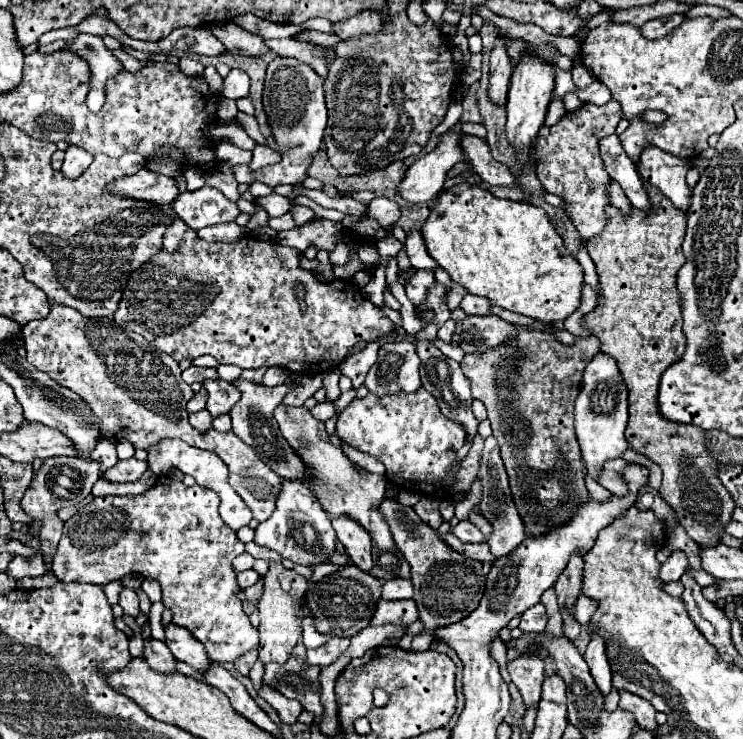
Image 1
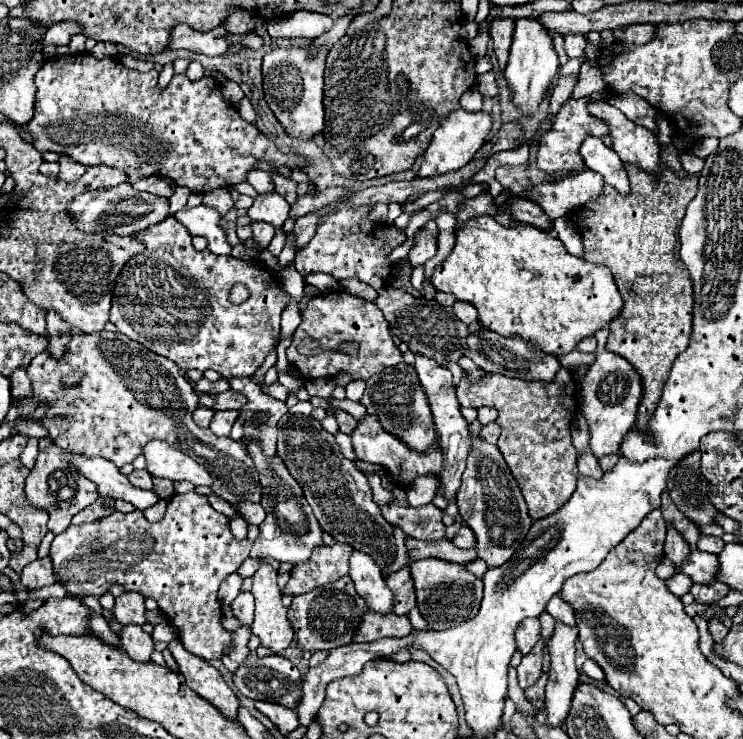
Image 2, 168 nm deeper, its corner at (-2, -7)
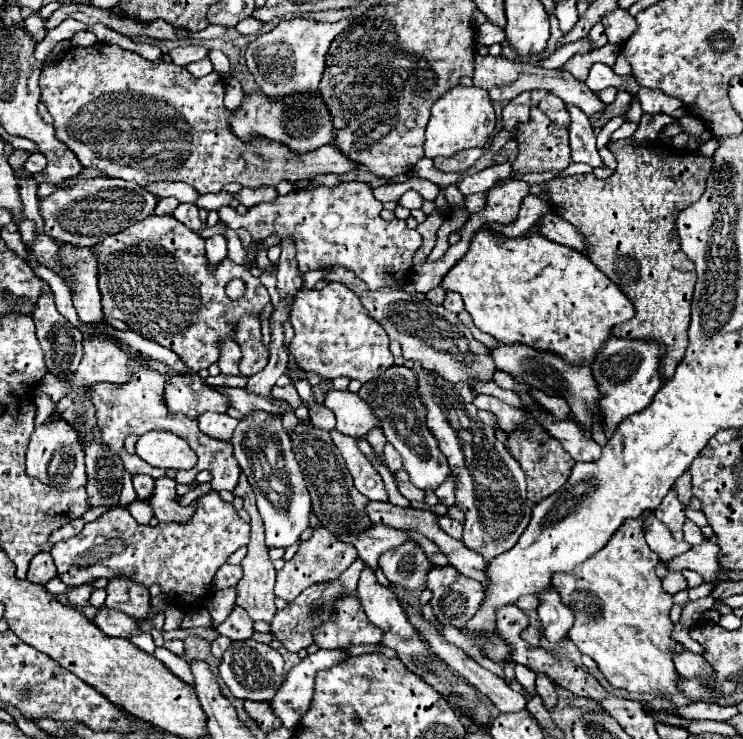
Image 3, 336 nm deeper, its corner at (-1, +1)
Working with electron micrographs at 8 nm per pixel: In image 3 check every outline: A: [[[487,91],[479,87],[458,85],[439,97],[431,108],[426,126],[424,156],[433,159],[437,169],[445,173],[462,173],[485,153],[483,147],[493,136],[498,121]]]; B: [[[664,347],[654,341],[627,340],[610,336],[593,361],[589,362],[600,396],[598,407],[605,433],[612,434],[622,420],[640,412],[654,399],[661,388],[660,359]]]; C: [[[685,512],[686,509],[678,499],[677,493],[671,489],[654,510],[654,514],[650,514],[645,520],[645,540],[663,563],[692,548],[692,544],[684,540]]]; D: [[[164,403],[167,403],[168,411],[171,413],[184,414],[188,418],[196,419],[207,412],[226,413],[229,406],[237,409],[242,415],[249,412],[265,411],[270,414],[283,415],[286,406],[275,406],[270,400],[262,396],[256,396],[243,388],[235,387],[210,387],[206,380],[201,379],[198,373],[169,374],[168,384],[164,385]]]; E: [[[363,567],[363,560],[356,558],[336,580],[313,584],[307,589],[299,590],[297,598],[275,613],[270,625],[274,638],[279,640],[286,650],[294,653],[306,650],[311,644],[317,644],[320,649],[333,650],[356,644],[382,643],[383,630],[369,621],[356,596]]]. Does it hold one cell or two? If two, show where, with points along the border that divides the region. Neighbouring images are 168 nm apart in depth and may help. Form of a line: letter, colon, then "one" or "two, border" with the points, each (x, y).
A: two, border (482, 147), (468, 147), (448, 157), (438, 155), (433, 159)
B: one
C: two, border (653, 515), (677, 540), (683, 540)
D: two, border (213, 388), (223, 396), (230, 405)
E: two, border (355, 593), (343, 595), (335, 603), (333, 617), (322, 622), (313, 631), (314, 643)

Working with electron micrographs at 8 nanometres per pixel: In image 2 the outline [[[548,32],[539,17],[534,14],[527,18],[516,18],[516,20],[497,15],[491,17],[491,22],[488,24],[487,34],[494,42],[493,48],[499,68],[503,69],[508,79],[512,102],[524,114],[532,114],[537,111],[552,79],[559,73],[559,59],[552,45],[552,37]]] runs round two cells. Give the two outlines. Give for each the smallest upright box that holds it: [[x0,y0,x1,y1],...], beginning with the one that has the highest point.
[[503,14,559,114],[487,16,515,69]]

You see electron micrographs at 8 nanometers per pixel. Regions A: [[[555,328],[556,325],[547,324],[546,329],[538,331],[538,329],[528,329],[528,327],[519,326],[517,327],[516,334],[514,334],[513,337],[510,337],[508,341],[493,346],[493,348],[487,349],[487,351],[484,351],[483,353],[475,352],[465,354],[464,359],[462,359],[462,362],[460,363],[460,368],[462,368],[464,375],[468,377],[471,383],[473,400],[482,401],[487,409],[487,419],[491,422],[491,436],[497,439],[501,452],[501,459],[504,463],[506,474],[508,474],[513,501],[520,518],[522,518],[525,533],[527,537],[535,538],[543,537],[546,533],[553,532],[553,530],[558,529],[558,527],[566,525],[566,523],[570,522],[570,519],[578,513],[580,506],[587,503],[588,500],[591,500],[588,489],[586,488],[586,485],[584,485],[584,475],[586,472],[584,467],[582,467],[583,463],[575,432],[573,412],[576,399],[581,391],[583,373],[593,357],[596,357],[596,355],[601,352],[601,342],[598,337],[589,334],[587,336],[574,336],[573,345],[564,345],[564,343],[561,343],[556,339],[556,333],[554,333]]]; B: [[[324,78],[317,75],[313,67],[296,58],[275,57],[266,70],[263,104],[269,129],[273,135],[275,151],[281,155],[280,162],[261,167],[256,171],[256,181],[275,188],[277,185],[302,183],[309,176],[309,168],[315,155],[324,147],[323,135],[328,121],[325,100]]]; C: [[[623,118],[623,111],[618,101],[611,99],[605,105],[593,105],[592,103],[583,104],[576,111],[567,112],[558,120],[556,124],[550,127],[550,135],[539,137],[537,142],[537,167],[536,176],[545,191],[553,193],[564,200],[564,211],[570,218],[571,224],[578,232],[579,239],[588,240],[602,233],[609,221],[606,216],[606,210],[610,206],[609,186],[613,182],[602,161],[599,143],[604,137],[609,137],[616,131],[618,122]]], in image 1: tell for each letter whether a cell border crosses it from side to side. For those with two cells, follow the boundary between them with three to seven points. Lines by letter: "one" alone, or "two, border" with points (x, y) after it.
A: one
B: one
C: one

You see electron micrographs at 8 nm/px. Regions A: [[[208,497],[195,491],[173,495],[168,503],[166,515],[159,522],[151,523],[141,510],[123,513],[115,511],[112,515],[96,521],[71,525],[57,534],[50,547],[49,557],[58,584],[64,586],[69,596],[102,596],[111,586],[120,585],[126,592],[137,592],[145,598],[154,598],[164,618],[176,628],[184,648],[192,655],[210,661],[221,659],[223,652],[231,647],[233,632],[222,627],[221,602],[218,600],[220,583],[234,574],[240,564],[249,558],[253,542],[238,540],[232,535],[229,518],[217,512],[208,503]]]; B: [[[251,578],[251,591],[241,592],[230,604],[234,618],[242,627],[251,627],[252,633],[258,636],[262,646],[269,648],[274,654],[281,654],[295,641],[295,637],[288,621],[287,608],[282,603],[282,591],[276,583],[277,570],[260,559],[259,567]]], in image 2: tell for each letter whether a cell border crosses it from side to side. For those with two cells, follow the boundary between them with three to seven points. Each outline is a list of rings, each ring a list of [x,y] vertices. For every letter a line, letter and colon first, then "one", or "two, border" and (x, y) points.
A: one
B: two, border (251, 591), (254, 603), (251, 627)

